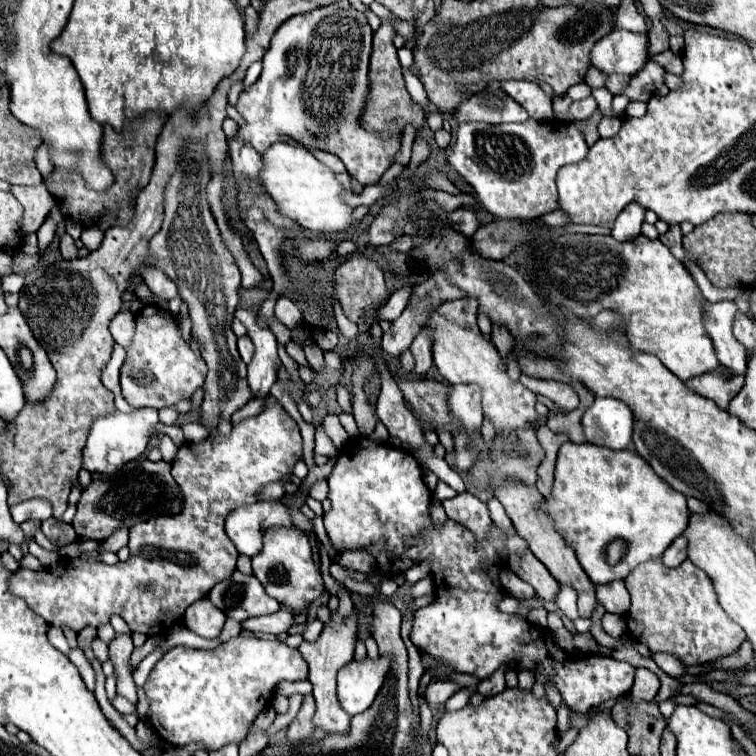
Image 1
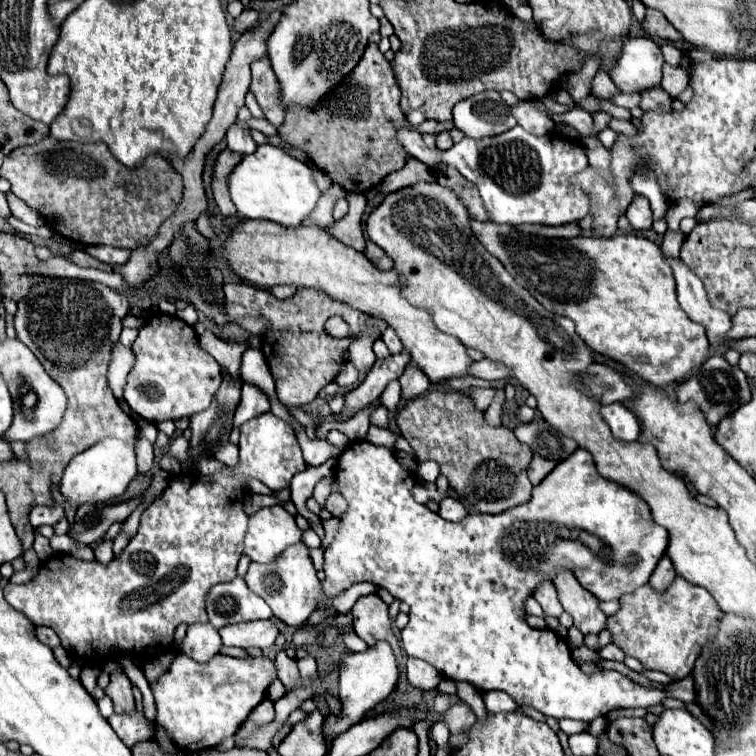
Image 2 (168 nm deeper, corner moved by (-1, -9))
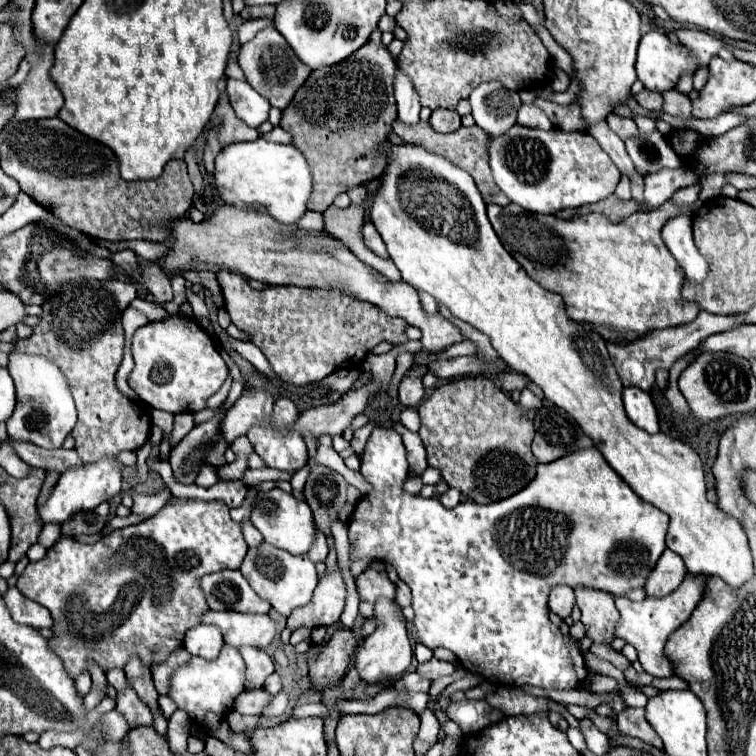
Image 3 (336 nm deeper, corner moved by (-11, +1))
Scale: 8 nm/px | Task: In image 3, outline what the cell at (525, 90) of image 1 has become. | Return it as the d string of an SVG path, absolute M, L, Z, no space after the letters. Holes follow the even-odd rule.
M523 104L519 108L517 124L527 126L527 128L539 128L539 130L551 130L553 128L549 118L537 106L533 106L533 104Z

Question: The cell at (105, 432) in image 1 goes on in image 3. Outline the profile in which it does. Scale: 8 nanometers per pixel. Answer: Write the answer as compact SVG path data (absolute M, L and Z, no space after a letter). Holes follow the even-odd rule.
M113 456L113 458L101 458L95 464L85 464L81 468L63 472L59 476L57 484L53 486L49 498L45 500L45 504L41 504L37 508L41 524L63 524L63 522L71 520L77 512L93 510L101 502L119 494L121 492L121 466L123 464L117 460L117 456Z

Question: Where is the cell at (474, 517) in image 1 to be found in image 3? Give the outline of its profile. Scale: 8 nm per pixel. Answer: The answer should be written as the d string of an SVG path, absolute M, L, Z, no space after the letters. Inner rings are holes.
M449 488L449 490L439 498L439 502L441 502L445 508L455 508L455 506L461 502L461 494L459 494L459 490Z

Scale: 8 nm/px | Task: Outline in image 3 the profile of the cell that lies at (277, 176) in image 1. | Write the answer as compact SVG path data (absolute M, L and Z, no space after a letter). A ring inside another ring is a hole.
M257 138L253 142L235 142L225 148L215 158L215 188L223 204L235 206L235 208L245 208L253 212L265 210L269 216L273 216L281 224L295 224L307 210L307 198L311 194L311 170L307 166L307 160L303 154L291 146L291 144L275 144L267 142L263 138Z

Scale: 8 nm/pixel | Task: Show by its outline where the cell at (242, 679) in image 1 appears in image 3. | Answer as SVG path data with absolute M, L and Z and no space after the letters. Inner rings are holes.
M223 646L219 658L207 662L203 658L191 658L185 666L181 666L173 680L171 680L171 690L169 696L177 702L181 710L185 710L197 724L203 722L203 712L215 712L225 716L237 698L239 692L245 688L245 662L233 646Z

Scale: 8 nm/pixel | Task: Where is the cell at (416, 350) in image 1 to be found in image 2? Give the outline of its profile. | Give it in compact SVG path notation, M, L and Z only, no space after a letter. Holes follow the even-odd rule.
M409 364L403 372L403 376L399 378L401 382L401 388L403 388L403 394L401 398L403 400L411 400L411 398L417 398L421 394L425 394L431 386L429 378L425 376L425 372L421 368L417 368L415 364Z

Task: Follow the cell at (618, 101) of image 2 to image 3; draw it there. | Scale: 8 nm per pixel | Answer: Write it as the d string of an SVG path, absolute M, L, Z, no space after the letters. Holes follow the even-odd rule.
M643 90L635 96L635 100L639 102L639 106L647 108L647 110L661 110L663 106L663 96L659 92L651 92L651 90Z

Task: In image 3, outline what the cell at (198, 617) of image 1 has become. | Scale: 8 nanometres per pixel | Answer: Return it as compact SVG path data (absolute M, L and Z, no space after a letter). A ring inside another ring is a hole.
M199 624L187 632L183 646L193 656L201 656L205 660L215 660L223 648L223 638L221 638L219 630L215 630L215 626Z

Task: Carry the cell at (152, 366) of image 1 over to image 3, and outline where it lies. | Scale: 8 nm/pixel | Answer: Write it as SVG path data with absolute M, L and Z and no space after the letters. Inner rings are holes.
M173 316L165 322L149 322L139 328L133 336L133 358L135 368L129 376L129 386L151 408L171 414L203 410L207 400L227 378L225 360L217 352L213 338L183 316Z

